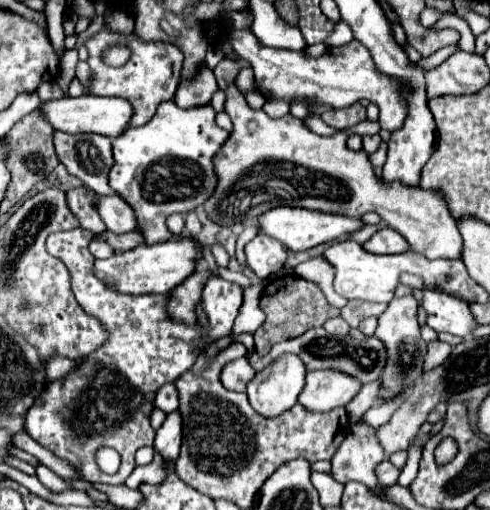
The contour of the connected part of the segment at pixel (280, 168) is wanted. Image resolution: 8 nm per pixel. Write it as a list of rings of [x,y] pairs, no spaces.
[[[229,85],[225,93],[225,113],[233,121],[233,131],[213,159],[219,185],[213,197],[203,203],[211,221],[217,225],[243,223],[279,205],[305,207],[357,219],[367,211],[375,211],[395,231],[405,235],[413,251],[427,259],[461,259],[463,239],[441,191],[425,191],[401,183],[391,183],[389,187],[375,177],[365,151],[347,147],[347,135],[378,134],[379,121],[367,119],[337,135],[321,137],[307,129],[301,119],[291,115],[273,119],[263,109],[251,109],[235,85]]]

